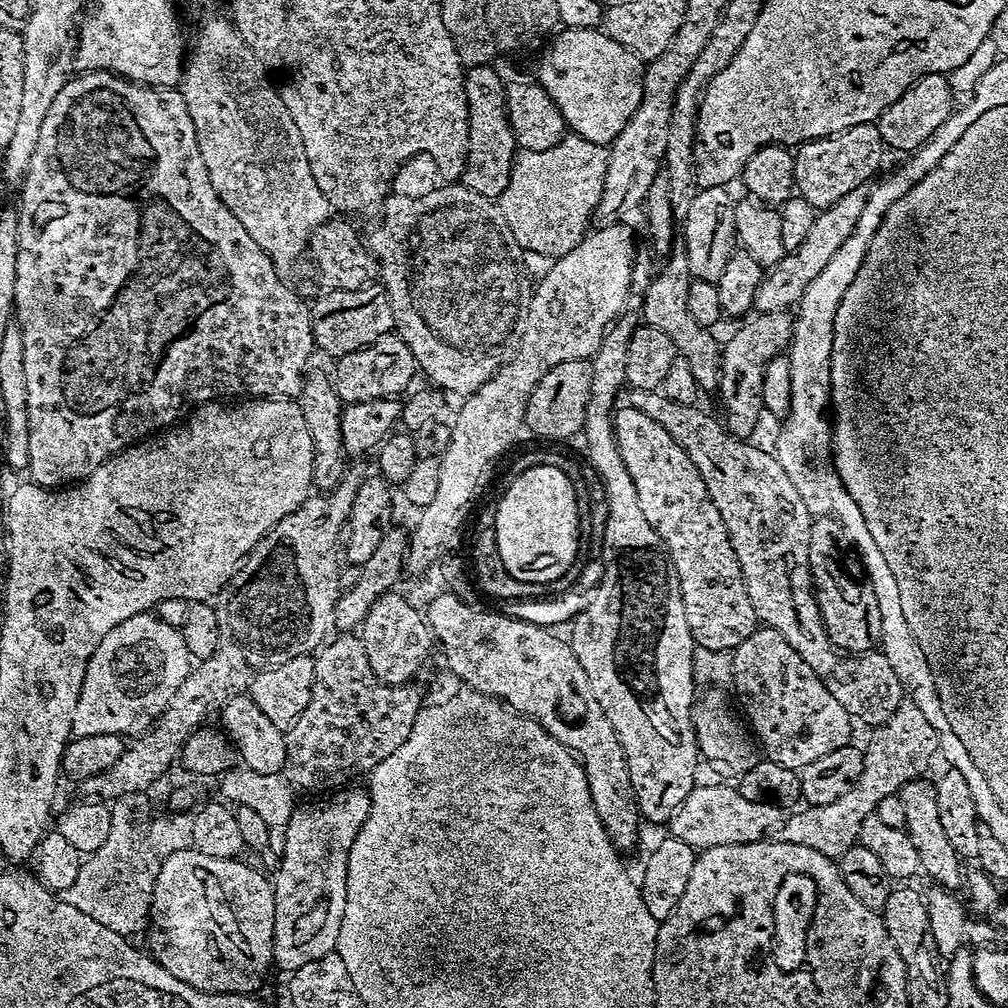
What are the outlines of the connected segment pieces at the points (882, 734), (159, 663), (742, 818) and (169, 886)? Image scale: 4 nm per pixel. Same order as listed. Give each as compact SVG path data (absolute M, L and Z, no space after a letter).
M913 702L900 704L884 724L873 727L871 731L868 745L862 748L864 765L858 782L854 782L854 786L850 786L850 790L846 790L840 798L834 798L834 802L808 804L789 820L787 817L782 824L783 839L806 844L833 858L839 857L851 844L857 843L862 822L875 813L878 802L887 796L897 795L904 785L923 777L928 763L940 752L939 733Z
M148 610L139 612L134 618L126 618L126 622L114 626L114 630L106 634L106 638L96 648L96 654L88 664L84 681L80 685L78 706L74 706L73 733L76 736L128 734L131 728L143 729L149 721L159 717L160 713L166 710L168 696L164 694L160 696L160 688L168 684L166 689L169 693L178 690L178 686L186 682L193 667L194 657L188 651L186 638L181 629L170 626Z
M697 783L686 794L678 810L669 818L666 825L671 835L682 838L691 848L703 850L718 844L743 844L747 840L759 840L772 827L779 825L782 815L772 804L764 800L751 800L728 784Z
M185 846L177 850L169 851L168 855L163 857L160 862L160 869L156 875L154 882L154 890L152 891L152 902L150 912L152 911L152 929L148 932L148 944L152 959L156 960L166 970L170 970L170 974L174 974L182 982L186 982L190 986L194 986L203 992L243 992L251 993L252 988L256 988L260 984L260 976L264 976L268 972L268 967L274 964L274 949L272 939L274 938L274 914L276 913L276 905L278 903L277 893L274 891L274 884L267 880L262 873L256 868L251 868L248 864L243 864L243 859L233 858L214 858L210 854L202 854L197 848Z

